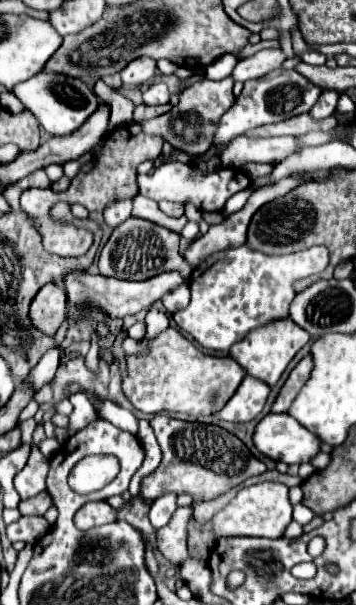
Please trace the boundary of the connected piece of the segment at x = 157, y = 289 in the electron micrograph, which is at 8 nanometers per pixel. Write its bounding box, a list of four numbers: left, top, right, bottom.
[64,271,184,319]

